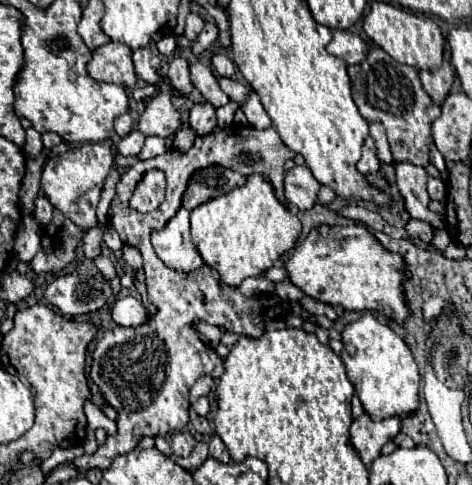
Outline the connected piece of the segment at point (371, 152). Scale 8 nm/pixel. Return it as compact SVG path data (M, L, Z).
M367 137L365 143L363 143L363 157L357 163L357 169L363 175L371 175L371 173L377 173L379 167L381 167L381 161L379 161L377 151L375 151L375 141L371 137Z

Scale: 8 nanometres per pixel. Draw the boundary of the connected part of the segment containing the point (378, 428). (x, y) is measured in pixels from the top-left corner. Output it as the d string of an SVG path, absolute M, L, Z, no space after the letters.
M367 413L357 417L351 425L351 445L361 455L363 463L371 467L373 459L379 455L381 447L401 431L401 419L399 417L387 417L381 421L373 421Z

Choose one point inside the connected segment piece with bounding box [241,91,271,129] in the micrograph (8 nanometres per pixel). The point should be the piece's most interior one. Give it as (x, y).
(253, 110)

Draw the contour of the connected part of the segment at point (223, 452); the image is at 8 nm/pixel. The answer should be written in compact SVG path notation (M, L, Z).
M215 435L215 437L211 439L211 443L209 443L209 455L215 457L217 461L221 461L221 463L231 463L231 455L229 455L229 451L227 451L227 447L223 445L223 441L221 441L219 435Z

